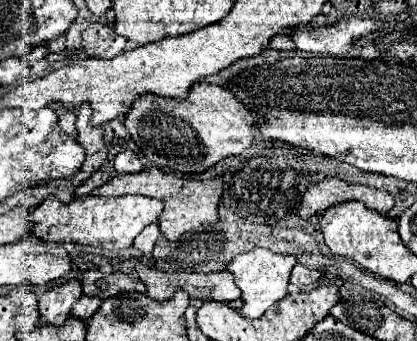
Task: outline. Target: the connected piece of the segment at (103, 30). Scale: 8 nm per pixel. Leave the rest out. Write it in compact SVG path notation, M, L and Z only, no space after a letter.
M96 20L82 32L82 50L92 58L112 58L126 50L126 38L120 38L112 24Z

